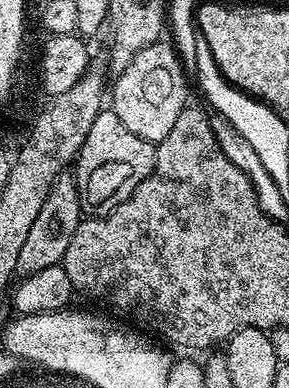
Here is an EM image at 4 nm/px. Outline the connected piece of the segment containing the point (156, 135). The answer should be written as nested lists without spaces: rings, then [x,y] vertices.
[[[170,42],[149,45],[135,54],[121,74],[114,76],[115,88],[109,91],[110,110],[121,117],[130,132],[157,145],[169,137],[169,129],[173,129],[177,117],[181,117],[183,108],[188,106],[187,79],[183,75],[187,76],[185,68]]]

